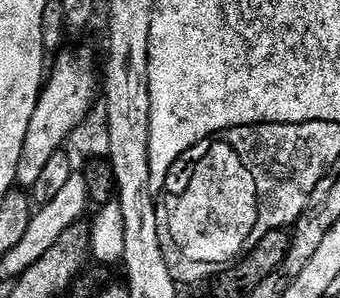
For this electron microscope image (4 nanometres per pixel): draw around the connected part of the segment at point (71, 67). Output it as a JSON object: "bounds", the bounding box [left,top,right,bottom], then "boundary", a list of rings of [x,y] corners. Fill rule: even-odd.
{"bounds":[16,51,98,189],"boundary":[[[74,51],[61,52],[56,58],[54,69],[49,72],[45,85],[41,90],[38,102],[35,105],[34,115],[30,119],[29,128],[26,131],[26,139],[22,145],[22,155],[18,159],[16,170],[17,186],[22,189],[30,189],[47,161],[56,150],[59,150],[69,133],[74,131],[78,124],[85,120],[92,109],[98,91],[98,75],[94,73],[94,63],[88,53]]]}

